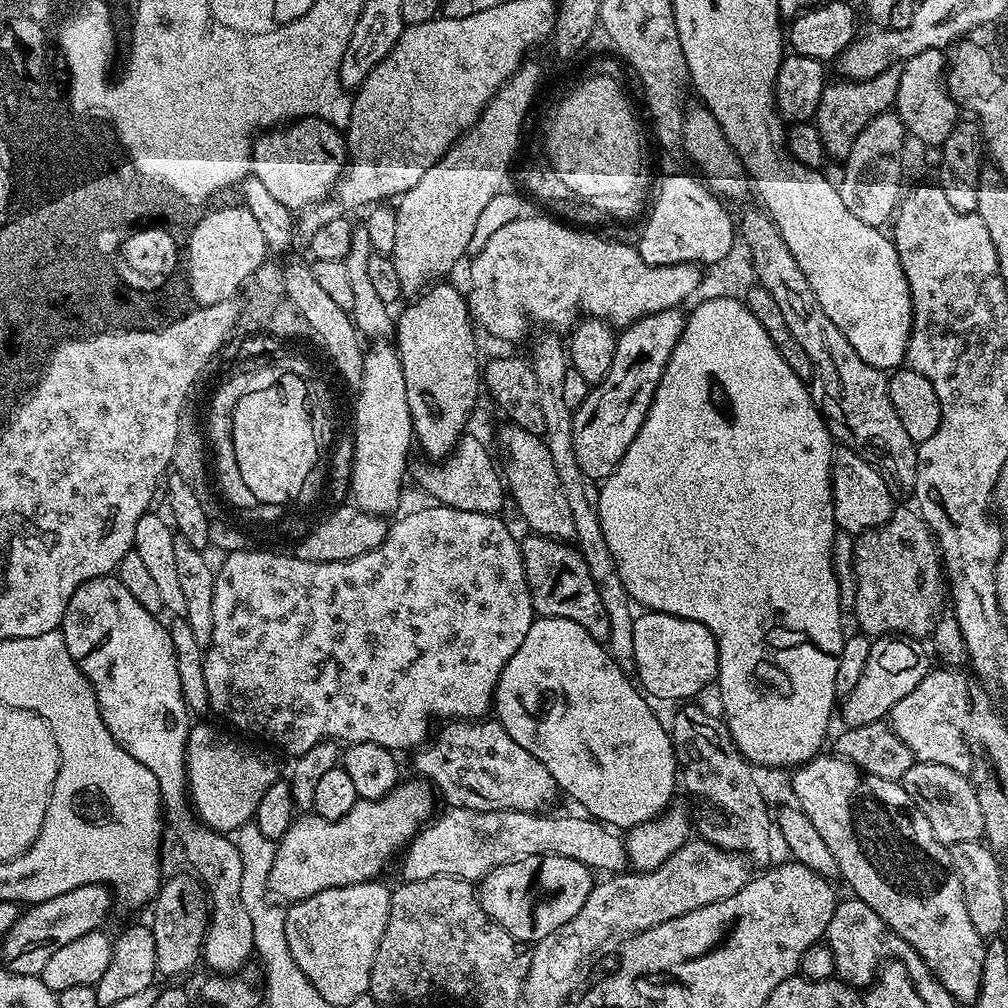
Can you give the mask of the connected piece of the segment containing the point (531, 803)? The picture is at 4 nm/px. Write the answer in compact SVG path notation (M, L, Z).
M495 718L479 720L454 720L443 725L444 729L431 742L425 743L415 753L417 777L431 784L433 789L445 800L448 808L469 808L483 812L535 812L539 813L543 804L551 802L558 796L558 789L550 770L538 762L506 730Z

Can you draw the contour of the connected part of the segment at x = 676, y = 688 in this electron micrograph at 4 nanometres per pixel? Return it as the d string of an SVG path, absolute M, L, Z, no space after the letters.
M644 610L634 619L632 664L636 668L635 679L639 687L653 701L684 702L687 696L698 695L711 680L713 683L717 679L720 655L714 634L710 634L702 622L684 620L681 616L671 616L665 612Z

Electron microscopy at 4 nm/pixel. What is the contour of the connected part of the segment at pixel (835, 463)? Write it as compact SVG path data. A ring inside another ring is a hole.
M843 446L832 450L832 501L837 529L849 534L877 528L879 524L886 523L894 511L894 497L886 482L882 482L882 474L878 474L866 458Z

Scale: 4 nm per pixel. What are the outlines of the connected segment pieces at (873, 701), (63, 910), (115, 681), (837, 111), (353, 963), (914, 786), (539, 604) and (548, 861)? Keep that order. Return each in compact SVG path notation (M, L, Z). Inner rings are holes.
M889 634L887 636L878 636L872 640L870 646L870 658L866 658L866 670L864 676L858 678L858 686L854 686L843 697L844 700L844 724L849 728L854 726L866 726L867 724L875 724L883 721L889 715L894 706L894 702L902 702L902 698L906 698L906 694L910 694L910 690L914 690L914 686L918 686L918 682L922 682L924 675L930 671L930 663L928 664L928 656L930 660L930 652L927 647L924 648L919 639L909 638L903 634Z
M87 884L25 907L11 930L2 937L3 967L19 976L39 976L42 966L46 966L48 959L61 946L66 946L66 942L74 942L74 938L82 938L82 934L97 931L107 918L111 904L114 904L114 896L105 885Z
M115 575L99 576L90 582L82 582L78 590L70 598L62 619L62 631L66 650L70 650L70 658L80 667L86 679L96 691L96 701L100 707L102 718L110 730L110 734L130 754L130 758L138 758L154 778L158 778L158 790L163 807L166 809L166 820L176 827L180 840L184 843L184 856L193 873L204 885L208 897L210 911L208 914L208 931L204 933L202 949L203 963L212 967L216 974L231 974L243 969L248 955L253 955L252 939L254 930L250 926L250 914L246 914L246 906L240 901L242 890L242 858L236 849L235 839L225 833L215 832L207 824L201 824L190 811L188 794L188 730L190 713L182 698L182 686L178 674L178 662L174 654L174 646L170 642L167 627L159 624L157 617L139 604L122 586Z
M895 64L872 79L837 80L838 82L834 84L830 82L825 85L814 123L822 138L824 151L831 159L833 156L837 162L847 160L849 154L852 153L854 142L860 137L865 126L895 105L901 72L902 66Z
M363 880L361 884L322 890L310 898L299 901L298 959L300 969L302 974L306 974L306 978L310 978L314 990L318 990L318 994L322 994L322 998L326 998L326 1002L330 1002L333 1006L346 1006L350 1002L354 1002L354 998L368 992L370 974L374 966L374 954L378 950L378 942L382 942L382 934L386 930L392 901L389 885L380 883L376 880Z
M914 762L898 783L910 794L914 806L926 814L926 822L934 826L934 838L938 838L938 842L950 846L954 842L970 842L984 836L982 806L978 806L978 794L965 773L934 762Z
M528 534L520 540L522 566L528 592L532 596L532 611L537 617L553 616L559 620L573 620L590 634L590 638L607 641L610 634L610 618L598 598L598 590L586 570L586 562L571 543L551 540L549 536Z
M527 856L525 860L503 864L485 874L483 880L479 881L478 895L486 914L493 916L515 940L535 942L546 938L546 934L554 934L558 926L566 926L566 922L574 918L590 894L593 883L593 869L587 868L582 862L565 856Z

